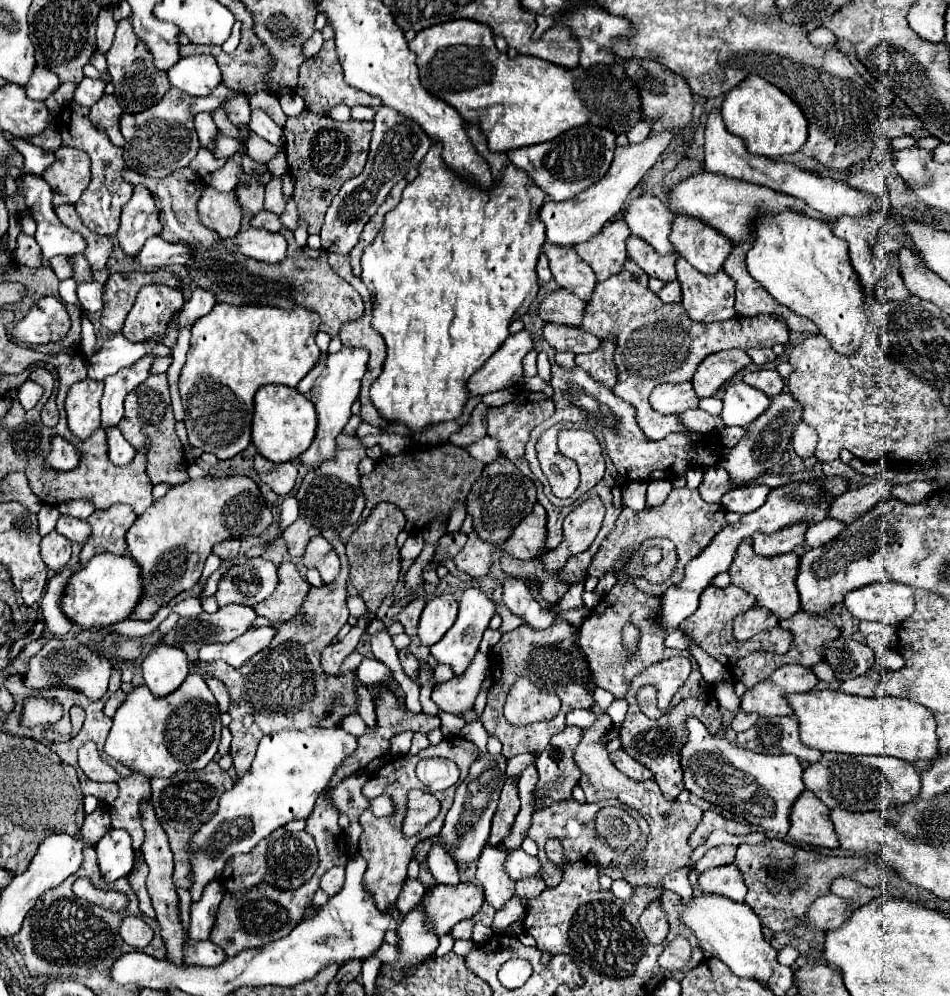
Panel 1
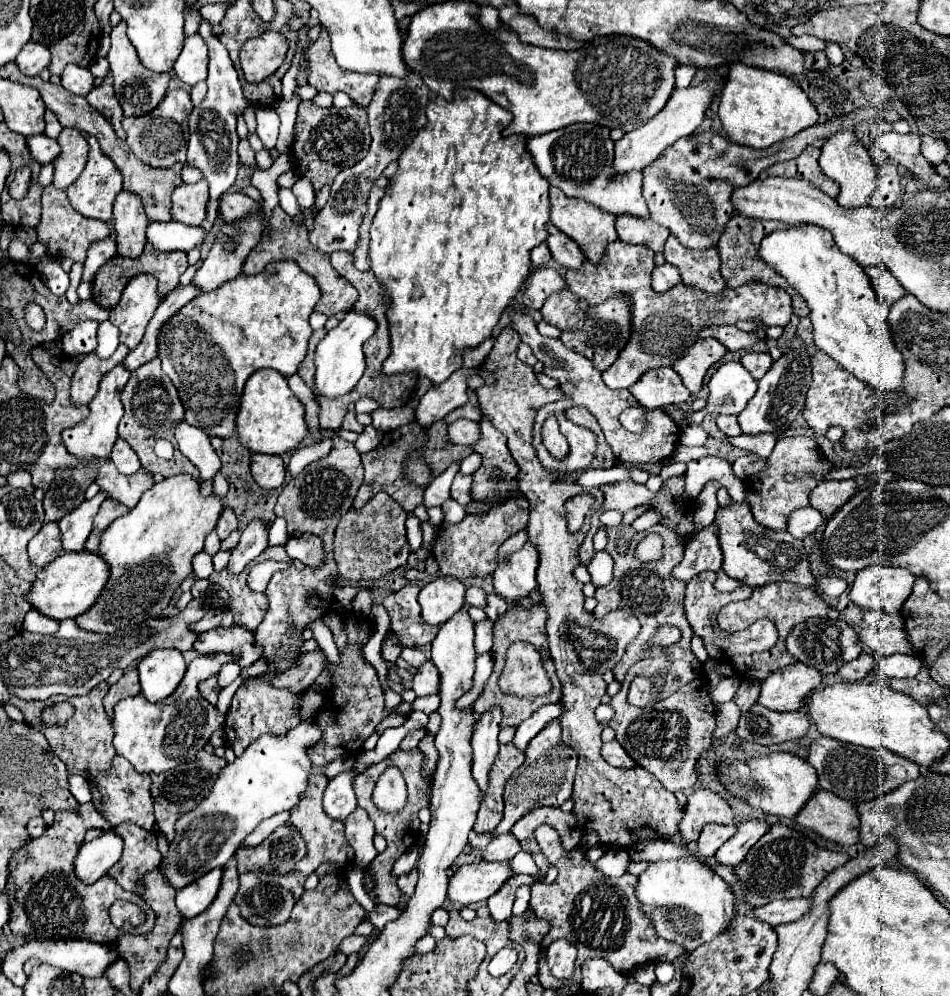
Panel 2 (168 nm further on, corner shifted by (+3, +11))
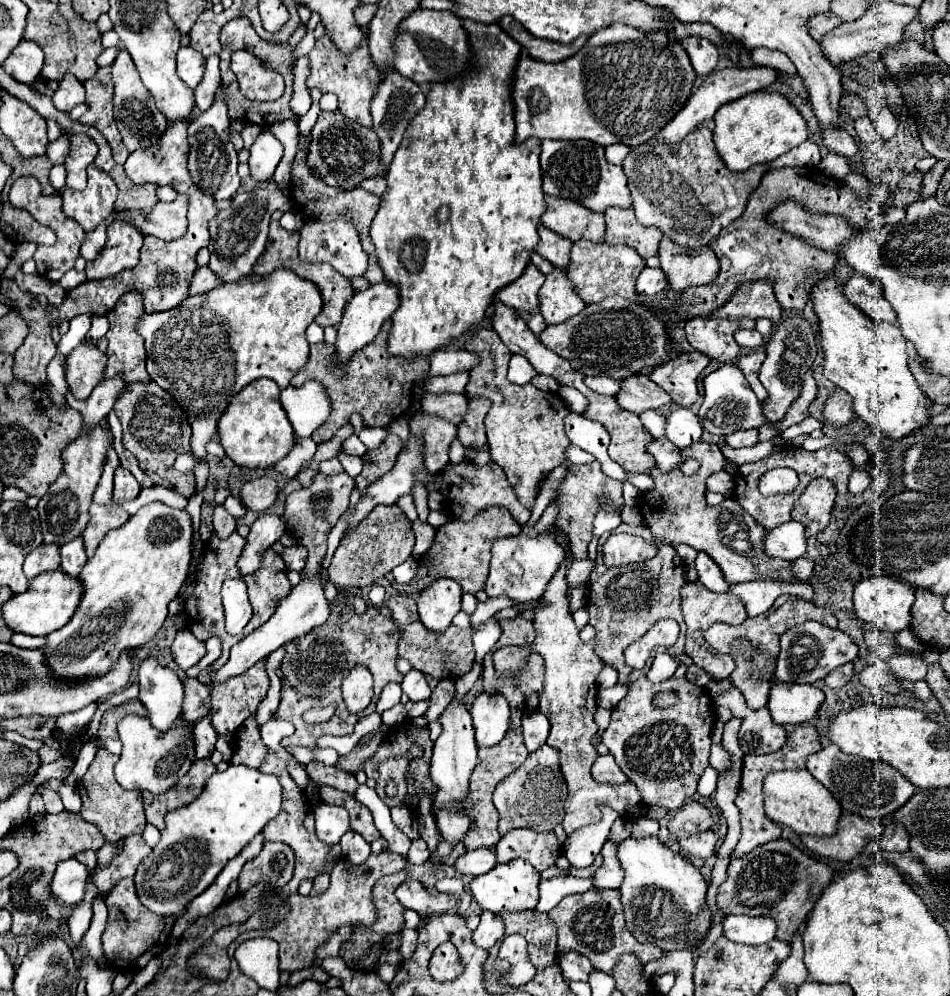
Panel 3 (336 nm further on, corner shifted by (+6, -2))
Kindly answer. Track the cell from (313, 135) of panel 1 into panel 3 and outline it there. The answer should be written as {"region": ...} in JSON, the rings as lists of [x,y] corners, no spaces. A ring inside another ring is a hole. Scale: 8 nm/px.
{"region":[[[321,112],[317,124],[311,130],[311,146],[307,154],[307,166],[311,174],[319,178],[333,176],[339,186],[355,188],[361,180],[385,174],[385,166],[379,164],[379,140],[371,128],[365,128],[353,120],[347,120],[341,112]]]}

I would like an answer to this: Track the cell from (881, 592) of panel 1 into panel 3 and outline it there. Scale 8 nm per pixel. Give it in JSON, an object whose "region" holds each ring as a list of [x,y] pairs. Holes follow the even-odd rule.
{"region":[[[871,576],[855,584],[853,592],[853,608],[855,616],[863,622],[873,624],[877,630],[901,632],[911,624],[911,606],[915,602],[915,588],[907,582],[889,578],[889,576]]]}

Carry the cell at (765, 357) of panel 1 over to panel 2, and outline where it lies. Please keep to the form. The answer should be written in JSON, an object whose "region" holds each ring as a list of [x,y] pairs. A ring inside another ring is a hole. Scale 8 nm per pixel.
{"region":[[[716,325],[716,327],[706,327],[704,331],[700,331],[700,339],[708,339],[708,337],[718,339],[728,351],[746,349],[758,341],[756,335],[740,331],[734,325]]]}

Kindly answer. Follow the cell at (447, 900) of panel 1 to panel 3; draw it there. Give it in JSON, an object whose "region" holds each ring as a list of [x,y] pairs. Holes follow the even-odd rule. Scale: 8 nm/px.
{"region":[[[513,860],[507,864],[495,866],[491,872],[473,878],[469,884],[469,894],[479,904],[481,910],[489,912],[517,912],[517,910],[533,910],[539,902],[539,872],[525,860]]]}

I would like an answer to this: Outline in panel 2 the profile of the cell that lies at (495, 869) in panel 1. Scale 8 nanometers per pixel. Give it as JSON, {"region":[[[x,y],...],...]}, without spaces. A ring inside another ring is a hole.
{"region":[[[518,874],[512,877],[512,881],[508,881],[508,885],[504,885],[504,889],[500,889],[496,895],[492,895],[488,899],[488,911],[490,917],[496,923],[508,921],[512,915],[512,903],[514,903],[514,893],[520,885],[532,885],[534,882],[532,876],[526,874]]]}

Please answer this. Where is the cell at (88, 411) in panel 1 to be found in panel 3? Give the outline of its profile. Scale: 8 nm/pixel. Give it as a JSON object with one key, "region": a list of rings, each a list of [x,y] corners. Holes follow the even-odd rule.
{"region":[[[81,342],[67,356],[67,384],[77,400],[89,398],[93,388],[105,378],[105,366],[107,356],[87,342]]]}

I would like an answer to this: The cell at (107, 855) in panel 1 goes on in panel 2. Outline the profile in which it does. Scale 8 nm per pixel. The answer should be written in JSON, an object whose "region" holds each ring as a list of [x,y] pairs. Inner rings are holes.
{"region":[[[108,831],[90,843],[82,843],[74,859],[74,873],[82,883],[96,883],[120,859],[122,839]]]}

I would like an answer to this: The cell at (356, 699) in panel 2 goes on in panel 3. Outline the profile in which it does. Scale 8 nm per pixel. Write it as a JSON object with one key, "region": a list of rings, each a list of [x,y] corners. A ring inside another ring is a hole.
{"region":[[[335,602],[331,604],[331,616],[325,624],[313,628],[309,634],[287,642],[285,644],[285,658],[281,664],[281,670],[285,674],[285,682],[281,686],[281,704],[277,708],[277,712],[273,714],[275,718],[283,718],[295,724],[295,734],[289,738],[283,738],[283,746],[305,746],[315,750],[317,748],[317,740],[323,734],[333,734],[333,736],[345,736],[345,734],[353,734],[355,724],[373,714],[375,712],[375,704],[379,700],[379,694],[383,690],[383,686],[389,680],[403,680],[403,674],[395,668],[397,662],[397,640],[399,640],[399,630],[393,624],[391,618],[385,618],[379,608],[369,606],[365,614],[355,614],[353,610],[349,610],[345,604]],[[355,664],[365,666],[373,680],[375,680],[375,696],[369,708],[365,708],[359,714],[351,714],[343,702],[341,696],[341,680],[343,680],[343,668],[351,668]],[[325,706],[335,706],[335,714],[331,716],[331,720],[323,722],[323,724],[307,724],[303,720],[303,712],[309,708],[325,708]]]}

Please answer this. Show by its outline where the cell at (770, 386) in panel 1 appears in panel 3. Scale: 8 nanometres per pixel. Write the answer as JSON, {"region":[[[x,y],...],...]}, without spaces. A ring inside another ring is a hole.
{"region":[[[759,348],[757,352],[751,352],[751,354],[747,354],[747,356],[741,356],[739,362],[737,362],[737,366],[743,370],[747,382],[751,384],[753,392],[757,394],[757,398],[759,398],[761,402],[767,398],[767,392],[765,392],[763,384],[759,382],[759,370],[761,370],[763,360],[765,360],[765,350]]]}

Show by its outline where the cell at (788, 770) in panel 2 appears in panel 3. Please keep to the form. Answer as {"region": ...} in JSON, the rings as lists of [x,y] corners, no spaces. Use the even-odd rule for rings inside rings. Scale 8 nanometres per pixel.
{"region":[[[807,770],[771,772],[763,782],[763,802],[765,802],[765,814],[773,822],[791,828],[797,834],[829,836],[837,830],[837,818],[841,814],[841,806],[831,796],[831,792],[821,782],[817,782]]]}

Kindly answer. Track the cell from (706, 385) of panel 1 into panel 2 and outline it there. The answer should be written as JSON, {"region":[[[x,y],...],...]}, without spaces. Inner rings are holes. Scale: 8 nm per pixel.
{"region":[[[716,339],[696,341],[686,351],[686,355],[682,355],[672,365],[672,369],[680,375],[682,383],[688,387],[688,391],[692,395],[696,395],[702,389],[702,379],[704,379],[708,367],[714,365],[724,353],[726,353],[724,345],[720,345],[720,341],[716,341]]]}

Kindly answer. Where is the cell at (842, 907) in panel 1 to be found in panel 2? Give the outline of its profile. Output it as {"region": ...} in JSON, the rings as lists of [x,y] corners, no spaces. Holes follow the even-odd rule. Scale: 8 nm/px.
{"region":[[[776,899],[770,901],[768,905],[752,909],[752,915],[758,921],[764,921],[772,927],[796,921],[804,913],[808,913],[808,899]]]}

